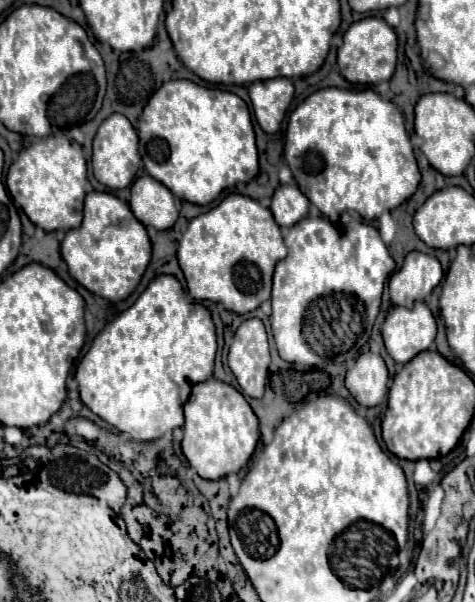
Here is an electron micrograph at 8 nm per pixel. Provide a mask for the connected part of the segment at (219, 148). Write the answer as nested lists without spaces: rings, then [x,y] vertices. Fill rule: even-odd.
[[[169,80],[165,82],[153,96],[151,100],[147,102],[147,106],[143,108],[143,114],[139,118],[139,150],[141,150],[141,158],[143,158],[143,164],[145,164],[145,170],[155,178],[159,180],[161,184],[165,184],[175,198],[179,200],[187,200],[191,204],[199,204],[199,206],[205,206],[205,204],[211,204],[223,190],[227,188],[233,188],[237,186],[239,182],[249,182],[257,176],[259,172],[259,162],[257,162],[257,146],[255,146],[255,132],[253,132],[253,124],[251,124],[251,116],[249,116],[249,108],[247,104],[231,94],[231,92],[223,92],[223,90],[215,90],[215,88],[205,88],[205,86],[199,86],[191,80]]]

